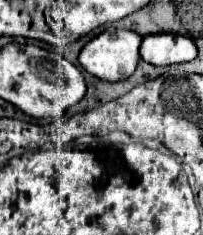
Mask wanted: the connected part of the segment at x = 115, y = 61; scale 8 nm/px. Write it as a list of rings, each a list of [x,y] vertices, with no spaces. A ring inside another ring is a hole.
[[[106,29],[104,33],[100,33],[98,37],[94,37],[80,53],[80,65],[94,77],[102,79],[102,81],[108,81],[108,83],[114,83],[114,81],[124,81],[128,79],[134,71],[136,71],[136,65],[140,61],[140,43],[142,43],[142,37],[134,31],[128,31],[128,29]]]

